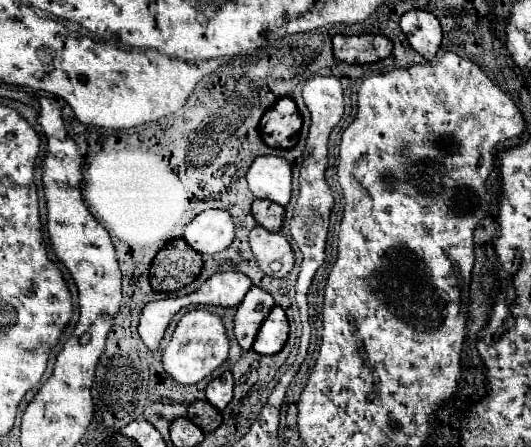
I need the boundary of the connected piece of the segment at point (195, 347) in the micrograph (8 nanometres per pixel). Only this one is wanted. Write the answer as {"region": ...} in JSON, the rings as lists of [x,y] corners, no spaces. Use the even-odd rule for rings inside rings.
{"region":[[[190,311],[178,321],[174,335],[164,349],[162,365],[164,371],[180,385],[194,385],[214,373],[228,359],[228,337],[222,325],[222,319],[208,311]]]}

